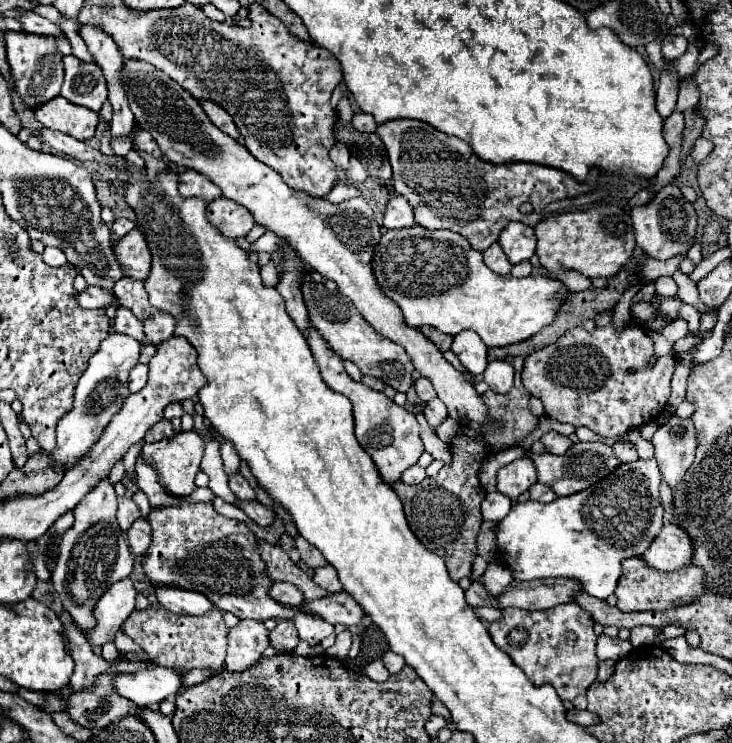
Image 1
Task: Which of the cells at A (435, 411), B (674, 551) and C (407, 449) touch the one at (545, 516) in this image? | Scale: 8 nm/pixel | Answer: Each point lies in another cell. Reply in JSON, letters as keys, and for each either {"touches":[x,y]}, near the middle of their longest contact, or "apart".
{"A":"apart","B":{"touches":[653,538]},"C":"apart"}

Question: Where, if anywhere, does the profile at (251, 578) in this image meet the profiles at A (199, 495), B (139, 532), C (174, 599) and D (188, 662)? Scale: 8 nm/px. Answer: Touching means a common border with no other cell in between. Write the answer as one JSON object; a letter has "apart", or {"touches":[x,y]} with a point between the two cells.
{"A":{"touches":[197,502]},"B":{"touches":[151,536]},"C":{"touches":[187,589]},"D":{"touches":[219,607]}}

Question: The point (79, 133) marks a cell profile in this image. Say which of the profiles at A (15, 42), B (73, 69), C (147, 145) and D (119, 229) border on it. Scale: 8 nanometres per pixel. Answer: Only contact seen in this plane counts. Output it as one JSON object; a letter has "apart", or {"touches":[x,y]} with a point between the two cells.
{"A":{"touches":[46,103]},"B":{"touches":[78,105]},"C":"apart","D":"apart"}

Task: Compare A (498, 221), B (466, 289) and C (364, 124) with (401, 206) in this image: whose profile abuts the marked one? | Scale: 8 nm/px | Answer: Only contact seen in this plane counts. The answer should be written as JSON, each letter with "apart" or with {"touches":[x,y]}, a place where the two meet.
{"A":{"touches":[408,204]},"B":{"touches":[401,227]},"C":"apart"}

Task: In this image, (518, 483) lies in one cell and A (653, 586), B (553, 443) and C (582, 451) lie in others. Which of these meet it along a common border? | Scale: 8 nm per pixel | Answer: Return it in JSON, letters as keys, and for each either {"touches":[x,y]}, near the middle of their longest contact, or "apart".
{"A":"apart","B":"apart","C":{"touches":[533,465]}}

